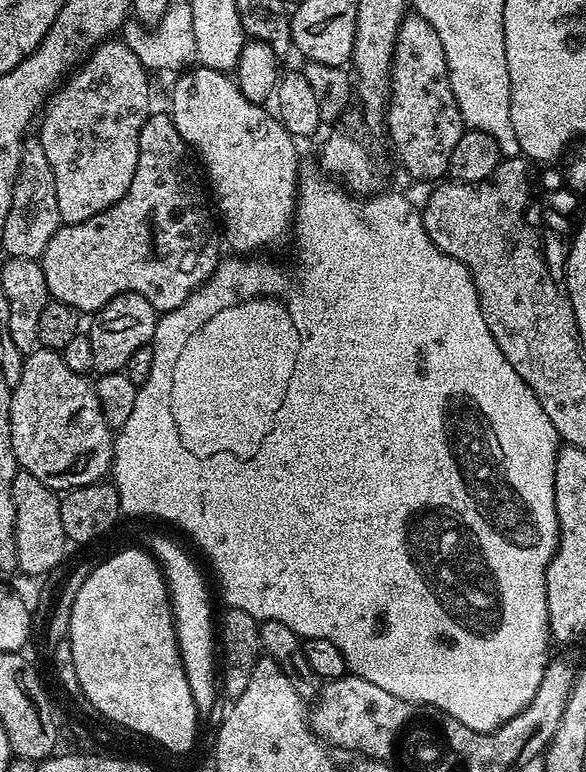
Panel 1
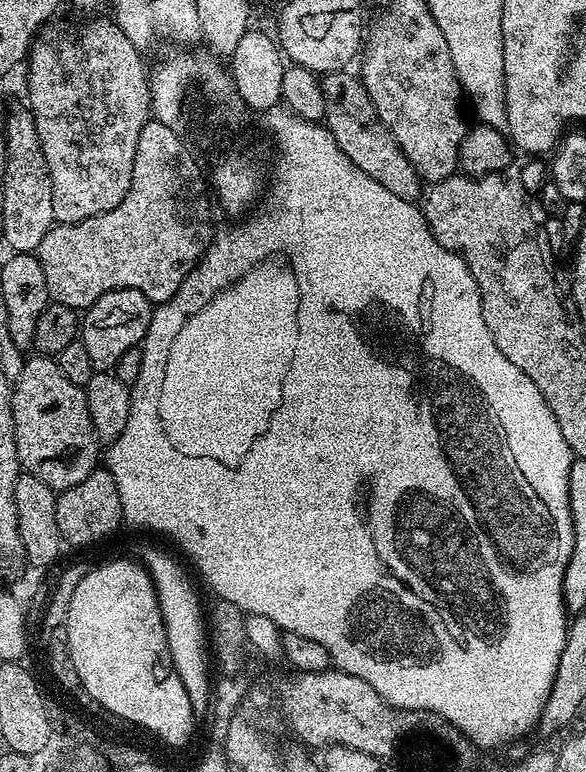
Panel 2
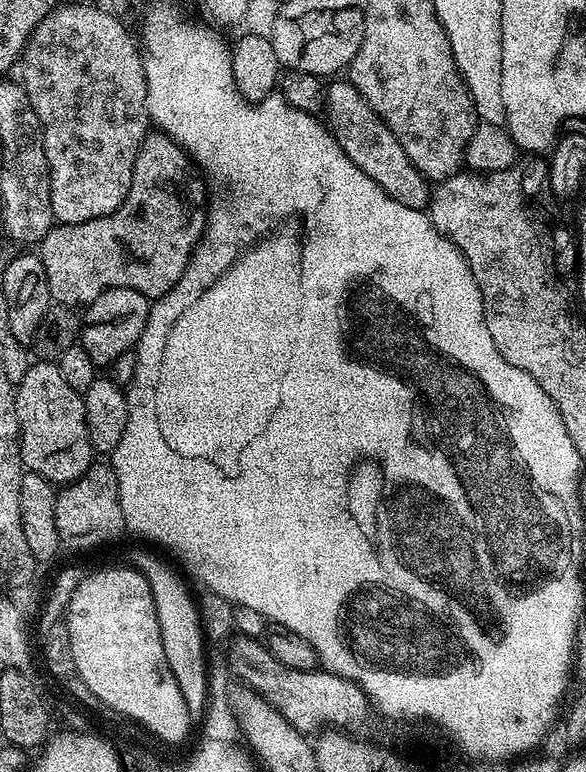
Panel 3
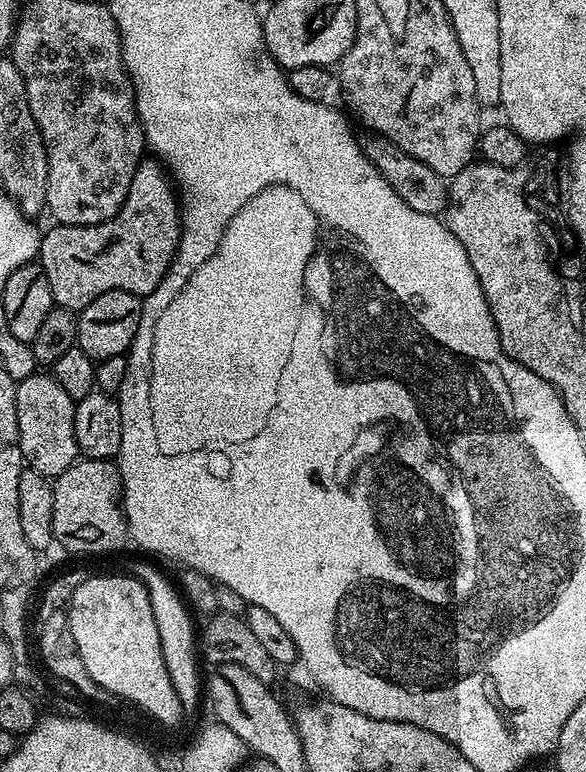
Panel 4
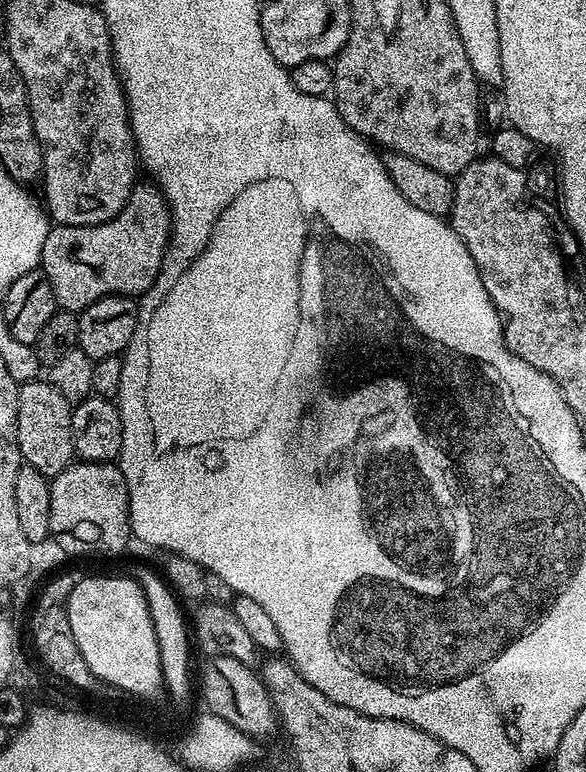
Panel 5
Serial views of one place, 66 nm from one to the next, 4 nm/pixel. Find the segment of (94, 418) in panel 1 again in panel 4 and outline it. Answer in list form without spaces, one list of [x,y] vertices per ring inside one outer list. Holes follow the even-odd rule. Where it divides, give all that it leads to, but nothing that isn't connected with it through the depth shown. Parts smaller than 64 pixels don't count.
[[[33,374],[19,381],[16,386],[16,413],[18,414],[18,434],[20,449],[25,465],[33,472],[55,478],[75,464],[81,455],[74,434],[74,414],[76,401],[58,386],[55,375]]]

